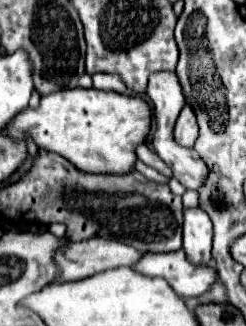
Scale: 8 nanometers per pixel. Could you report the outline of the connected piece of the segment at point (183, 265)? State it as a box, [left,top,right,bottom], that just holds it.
[135,250,217,296]

